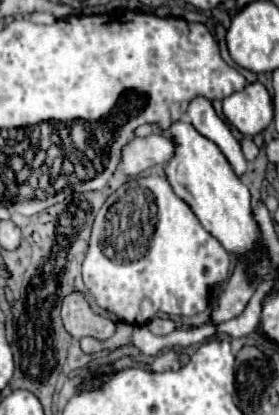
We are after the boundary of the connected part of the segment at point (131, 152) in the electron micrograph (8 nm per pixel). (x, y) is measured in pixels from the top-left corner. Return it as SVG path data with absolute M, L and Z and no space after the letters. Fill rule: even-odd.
M152 133L148 137L132 137L120 153L120 171L128 177L136 177L152 165L164 165L170 161L174 145L170 139Z

